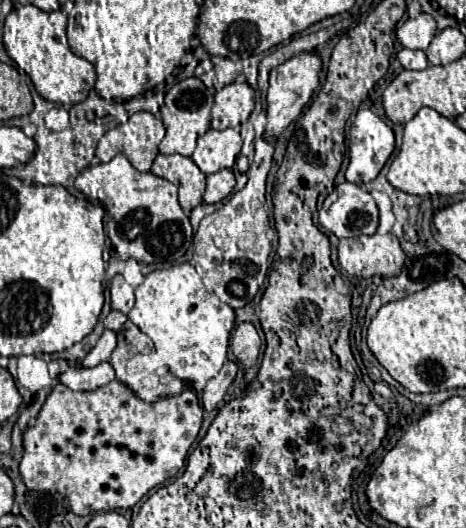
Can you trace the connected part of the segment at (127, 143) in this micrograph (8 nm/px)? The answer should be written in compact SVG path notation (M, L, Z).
M136 112L128 122L108 130L96 146L100 162L110 162L118 152L124 154L140 172L150 172L158 156L158 144L166 133L164 124L150 112Z

